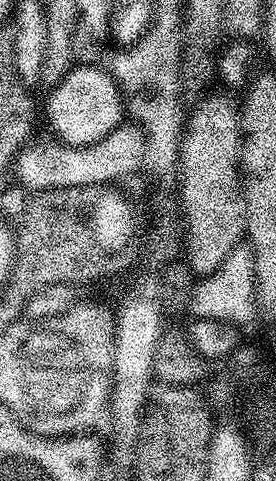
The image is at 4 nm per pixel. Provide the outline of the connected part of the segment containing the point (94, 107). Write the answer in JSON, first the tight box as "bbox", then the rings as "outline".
{"bbox":[47,65,124,147],"outline":[[[99,65],[72,66],[58,80],[60,83],[47,99],[47,123],[55,130],[54,138],[68,147],[89,147],[113,133],[124,122],[123,97],[119,87],[110,70],[103,68],[102,71],[101,68]]]}

